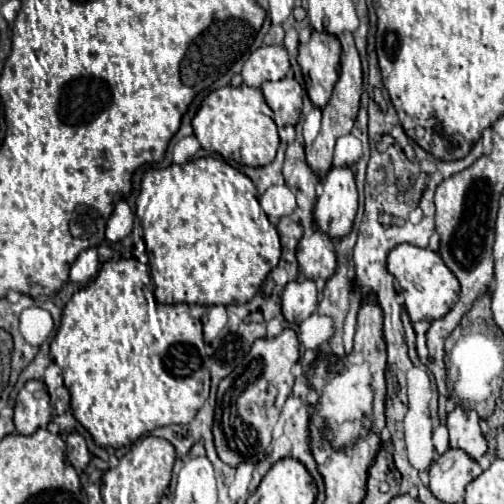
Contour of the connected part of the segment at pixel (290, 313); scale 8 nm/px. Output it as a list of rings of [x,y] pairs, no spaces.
[[[299,279],[291,281],[281,293],[281,311],[287,323],[299,325],[311,313],[317,311],[317,289],[315,281]]]

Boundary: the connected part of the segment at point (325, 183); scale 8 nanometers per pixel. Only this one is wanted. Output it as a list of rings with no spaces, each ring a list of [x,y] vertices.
[[[349,167],[331,169],[321,181],[321,193],[313,205],[313,221],[331,239],[341,239],[351,233],[357,213],[355,177]]]

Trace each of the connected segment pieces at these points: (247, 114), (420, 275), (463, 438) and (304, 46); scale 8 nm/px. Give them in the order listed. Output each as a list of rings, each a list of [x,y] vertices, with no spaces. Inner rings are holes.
[[[221,87],[213,91],[193,119],[195,137],[207,151],[219,153],[225,161],[247,167],[265,167],[275,159],[279,147],[277,125],[263,113],[263,93],[253,87]]]
[[[401,243],[389,253],[387,269],[399,281],[399,291],[405,297],[405,309],[407,309],[413,323],[415,321],[435,321],[435,319],[443,317],[459,299],[457,277],[447,269],[443,259],[429,249]]]
[[[455,407],[455,411],[447,417],[449,429],[449,445],[453,449],[463,449],[473,461],[479,461],[487,451],[487,441],[479,429],[479,417],[475,411],[463,411],[463,407]]]
[[[311,31],[311,39],[299,45],[299,65],[305,77],[307,93],[315,107],[323,105],[331,97],[331,89],[339,77],[339,55],[341,45],[337,37],[323,31]]]

